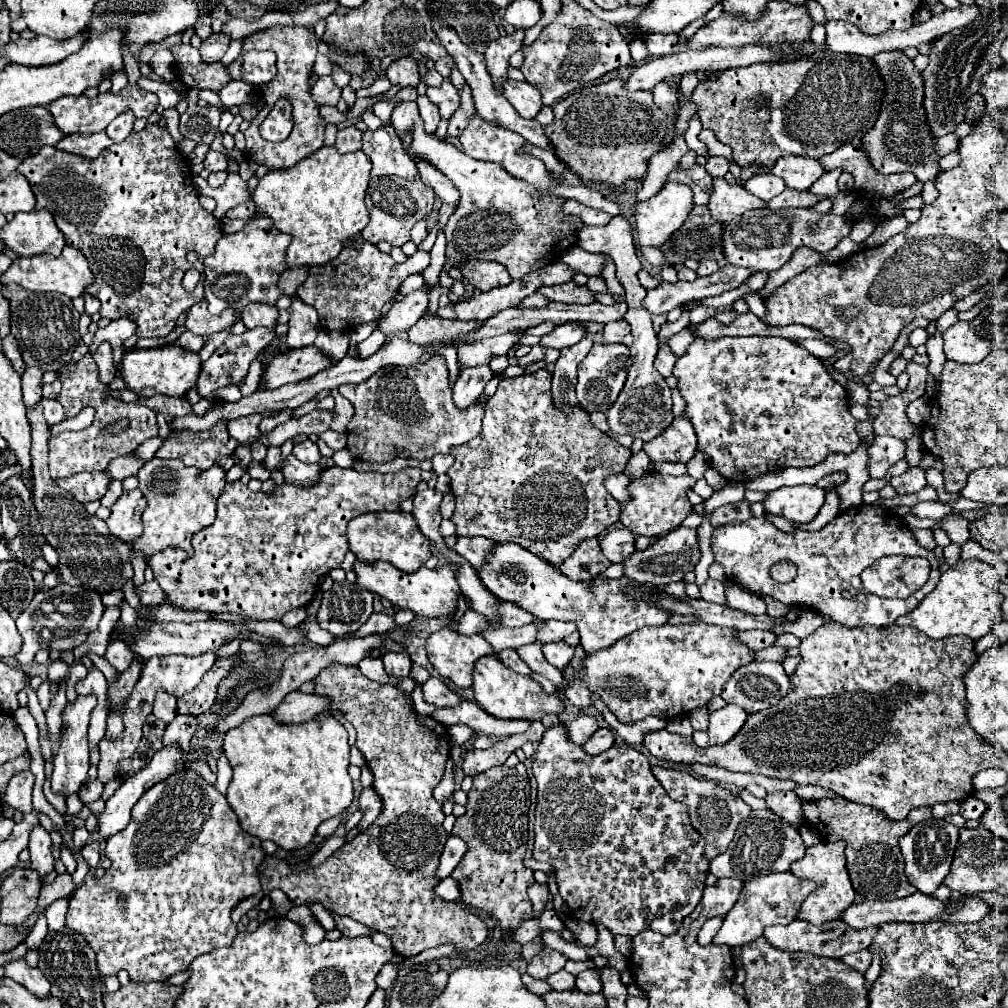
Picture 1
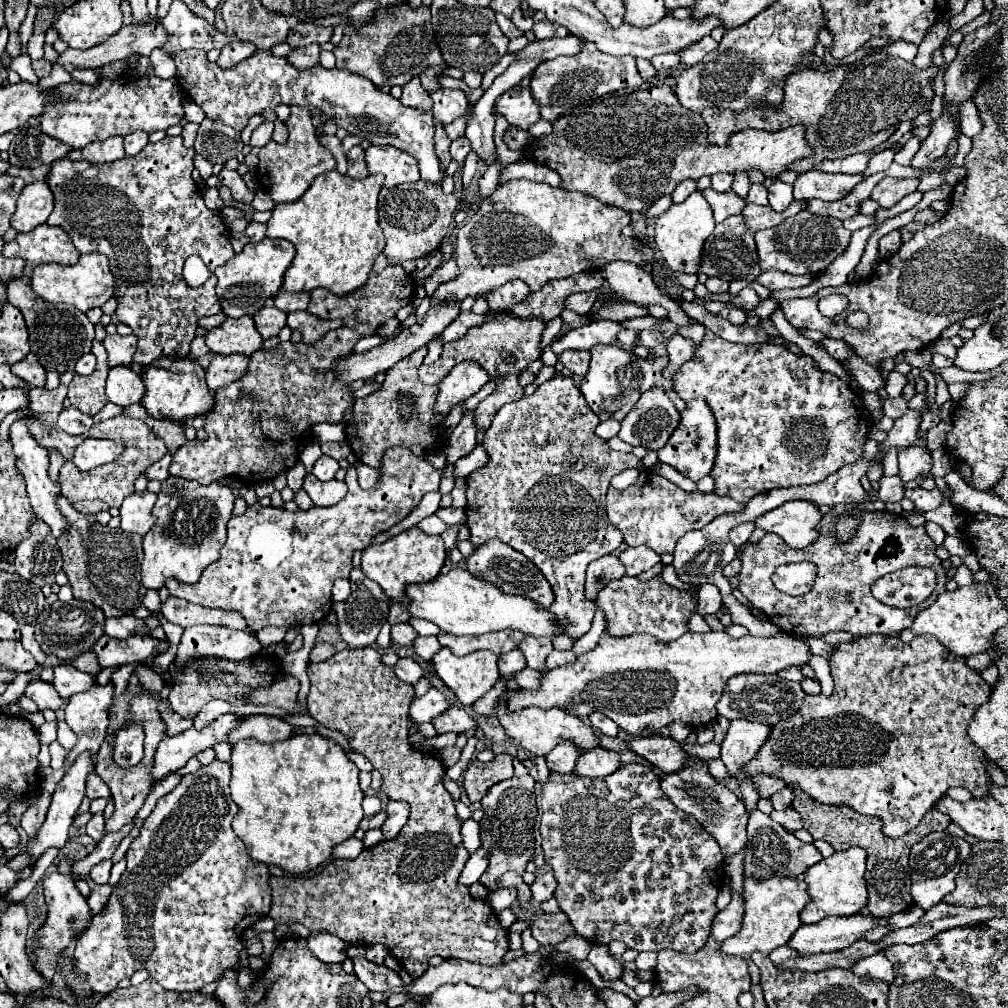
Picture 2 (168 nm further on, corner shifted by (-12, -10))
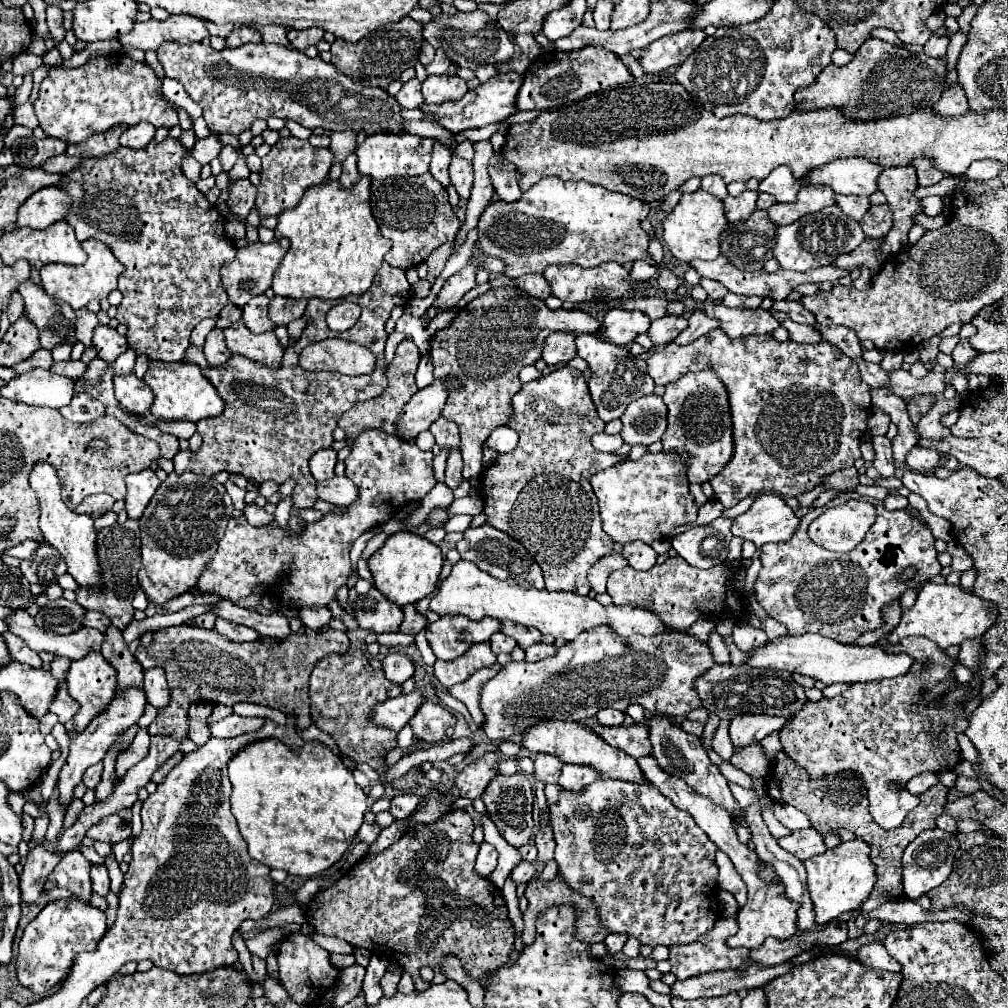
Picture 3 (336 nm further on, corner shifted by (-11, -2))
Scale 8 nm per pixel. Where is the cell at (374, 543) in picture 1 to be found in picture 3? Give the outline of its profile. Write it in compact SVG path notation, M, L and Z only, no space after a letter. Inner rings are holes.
M395 533L391 535L385 545L375 551L369 557L369 569L373 573L373 585L391 601L397 603L399 607L417 603L423 597L427 597L435 587L439 579L439 571L443 567L443 555L441 549L421 535L415 533Z

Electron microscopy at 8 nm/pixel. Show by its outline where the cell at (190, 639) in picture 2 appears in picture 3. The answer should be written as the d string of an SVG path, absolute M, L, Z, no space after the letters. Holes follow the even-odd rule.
M223 617L217 619L215 631L219 631L221 635L225 635L227 639L231 639L231 641L235 641L235 643L259 639L259 633L257 633L255 629L245 627L245 625L239 625L239 623L233 623L233 621L227 621L227 619L223 619Z

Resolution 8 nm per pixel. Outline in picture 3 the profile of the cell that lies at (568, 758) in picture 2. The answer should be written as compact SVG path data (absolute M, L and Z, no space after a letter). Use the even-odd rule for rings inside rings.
M537 755L535 757L535 779L549 785L549 783L557 783L559 779L559 771L561 771L563 763L559 763L559 759L555 759L553 755Z

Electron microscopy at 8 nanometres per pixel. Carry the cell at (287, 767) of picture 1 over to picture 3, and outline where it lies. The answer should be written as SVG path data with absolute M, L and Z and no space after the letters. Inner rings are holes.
M275 739L253 743L231 759L229 779L233 783L231 811L239 823L243 839L249 845L249 855L271 869L285 869L289 875L309 879L319 877L343 857L363 825L367 795L355 783L353 773L343 765L343 761L319 741L307 741L299 751L281 745Z

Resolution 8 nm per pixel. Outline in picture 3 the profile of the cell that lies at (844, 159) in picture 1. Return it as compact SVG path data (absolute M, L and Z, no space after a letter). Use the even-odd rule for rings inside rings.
M891 167L883 169L879 177L879 191L887 197L895 223L889 235L883 239L883 253L897 255L907 247L909 229L915 225L915 217L923 213L921 199L915 197L917 173L915 167Z

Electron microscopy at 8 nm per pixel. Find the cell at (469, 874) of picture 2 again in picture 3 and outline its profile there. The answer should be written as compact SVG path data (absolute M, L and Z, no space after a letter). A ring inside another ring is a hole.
M481 843L479 855L477 855L477 863L475 863L475 871L481 877L489 877L497 867L497 851L493 845L489 843Z

